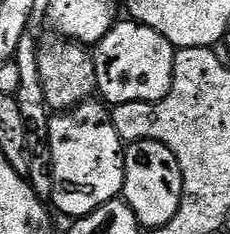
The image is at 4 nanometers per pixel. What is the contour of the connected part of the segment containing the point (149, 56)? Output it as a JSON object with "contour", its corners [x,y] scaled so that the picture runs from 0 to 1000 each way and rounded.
{"contour":[[[578,85],[500,90],[470,141],[404,201],[422,397],[465,440],[517,453],[561,436],[691,436],[748,376],[765,205],[696,137]]]}

